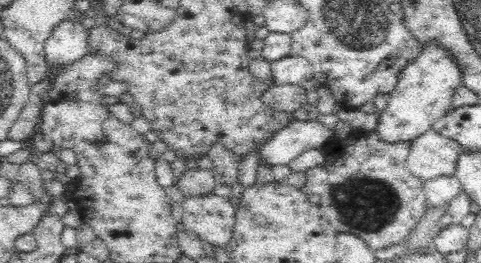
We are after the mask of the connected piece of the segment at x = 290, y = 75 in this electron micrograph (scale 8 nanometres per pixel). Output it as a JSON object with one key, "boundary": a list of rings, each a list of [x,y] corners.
{"boundary":[[[287,56],[270,63],[272,85],[302,85],[315,75],[311,64],[299,56]]]}

